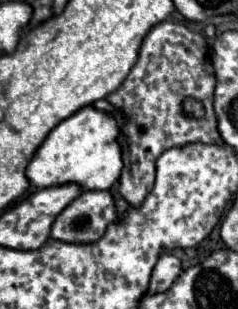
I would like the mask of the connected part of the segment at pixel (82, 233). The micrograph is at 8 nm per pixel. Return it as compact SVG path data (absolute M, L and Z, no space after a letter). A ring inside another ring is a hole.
M85 190L77 200L73 200L55 220L51 228L51 238L67 244L93 244L97 242L109 222L103 218L103 200L95 198Z

